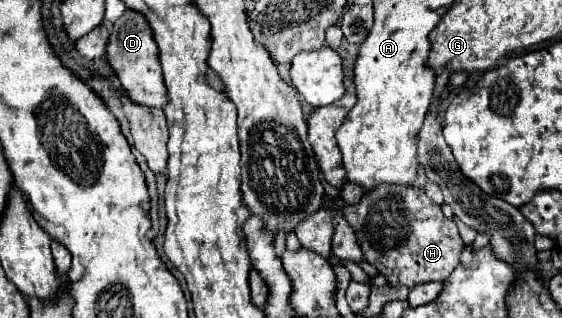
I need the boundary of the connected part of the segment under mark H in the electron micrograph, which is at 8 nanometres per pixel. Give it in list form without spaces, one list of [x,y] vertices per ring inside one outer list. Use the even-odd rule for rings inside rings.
[[[381,184],[379,188],[367,192],[357,206],[345,206],[345,218],[349,226],[357,234],[359,248],[363,252],[363,258],[373,264],[393,286],[409,286],[421,282],[443,282],[459,264],[459,254],[463,250],[463,240],[459,236],[459,230],[453,220],[445,218],[441,208],[425,194],[423,188],[417,186],[403,186],[403,184]]]

